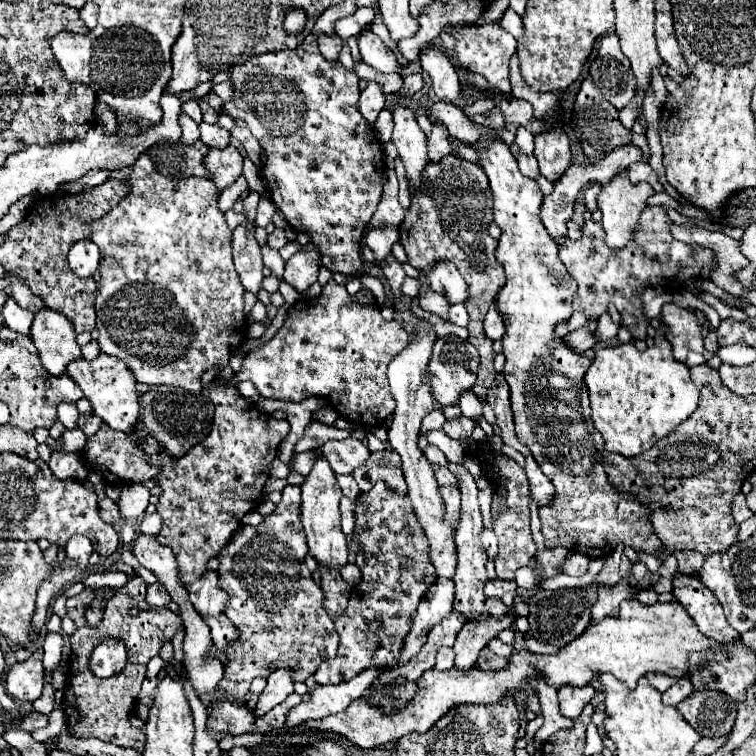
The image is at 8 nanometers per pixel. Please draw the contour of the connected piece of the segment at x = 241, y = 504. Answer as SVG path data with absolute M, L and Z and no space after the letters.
M209 384L209 396L215 404L213 428L205 442L193 446L187 458L173 460L153 438L139 440L143 454L151 456L153 466L159 466L155 482L163 492L157 514L163 518L163 526L157 540L173 550L183 584L201 578L207 562L219 554L241 526L241 518L261 503L271 462L283 436L289 432L287 420L275 420L271 414L259 412L237 388Z

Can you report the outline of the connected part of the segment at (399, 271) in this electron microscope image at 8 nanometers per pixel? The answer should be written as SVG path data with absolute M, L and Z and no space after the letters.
M389 254L389 256L385 258L383 274L385 274L387 284L389 284L389 288L391 288L391 296L393 296L393 298L403 298L401 284L403 284L403 280L405 280L405 276L407 276L407 274L405 274L405 270L403 270L401 262L397 262L393 254Z

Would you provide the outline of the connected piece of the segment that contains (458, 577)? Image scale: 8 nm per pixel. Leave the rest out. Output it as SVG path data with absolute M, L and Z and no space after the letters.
M449 464L449 470L455 474L459 490L461 490L461 522L457 526L455 532L455 542L457 542L457 572L455 572L455 610L459 610L459 614L463 614L463 620L475 620L477 616L481 616L485 612L485 594L483 594L483 586L487 582L487 554L481 546L479 540L479 532L483 528L483 520L481 520L481 512L479 512L479 502L477 502L477 486L473 476L467 472L467 468L463 464Z

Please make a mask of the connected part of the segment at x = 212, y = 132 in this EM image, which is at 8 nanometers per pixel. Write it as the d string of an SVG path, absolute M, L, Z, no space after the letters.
M201 122L199 124L199 130L201 130L201 140L203 144L207 144L209 148L225 148L229 146L229 130L221 128L221 126L211 126L211 124L205 124Z

